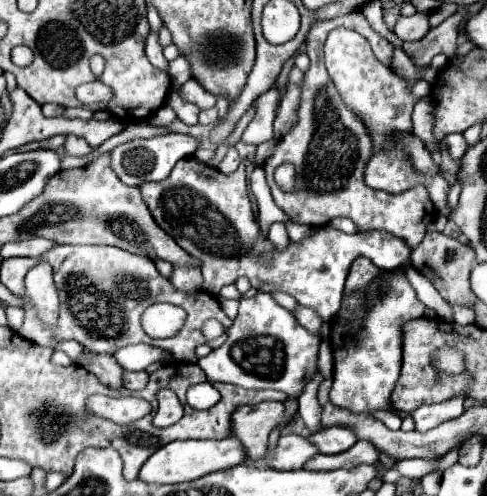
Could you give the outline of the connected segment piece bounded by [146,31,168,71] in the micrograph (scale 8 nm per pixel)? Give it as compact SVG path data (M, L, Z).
M150 31L150 35L146 37L146 55L148 55L152 65L156 65L162 71L168 71L168 61L162 55L162 47L158 43L158 33Z

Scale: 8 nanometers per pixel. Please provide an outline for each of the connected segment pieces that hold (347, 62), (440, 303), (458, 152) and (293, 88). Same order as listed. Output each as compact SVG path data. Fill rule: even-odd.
M334 29L324 45L326 69L338 87L344 103L354 109L372 133L374 145L380 149L390 143L392 133L396 131L412 131L412 109L414 103L420 101L412 93L410 81L398 77L392 69L386 69L372 53L370 43L356 31L350 29Z
M410 267L406 271L406 277L408 277L410 285L416 289L418 299L422 299L428 309L434 309L440 319L446 319L446 321L454 319L452 317L452 307L440 297L440 293L434 289L434 285L422 273L418 273L414 267Z
M454 133L454 135L446 135L446 141L448 141L448 151L450 151L452 159L460 161L460 159L462 159L462 155L466 153L466 149L468 149L468 143L466 143L464 135L462 135L462 133Z
M294 67L290 73L290 83L288 89L282 97L282 103L278 107L278 115L274 121L274 137L282 139L286 133L290 133L290 129L296 125L296 111L300 102L301 85L304 78L304 73Z

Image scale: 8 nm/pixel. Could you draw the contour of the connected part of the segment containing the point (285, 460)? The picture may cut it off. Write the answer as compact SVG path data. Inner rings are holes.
M282 435L278 447L268 457L270 467L278 471L292 471L302 469L308 459L318 455L318 447L312 445L306 437L300 435Z

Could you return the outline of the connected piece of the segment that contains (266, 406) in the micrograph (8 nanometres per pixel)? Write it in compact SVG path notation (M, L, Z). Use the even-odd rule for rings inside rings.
M264 401L264 403L254 405L250 411L246 405L234 413L232 435L244 443L248 459L256 461L256 459L266 457L268 435L274 427L278 427L282 423L288 423L284 403Z

